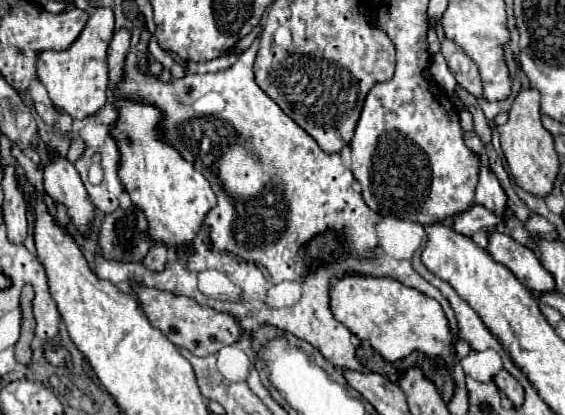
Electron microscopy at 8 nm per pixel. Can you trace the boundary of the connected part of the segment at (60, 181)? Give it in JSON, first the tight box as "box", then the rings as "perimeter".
{"box":[43,149,95,233],"perimeter":[[[45,149],[43,179],[47,195],[53,201],[63,203],[69,211],[71,221],[81,233],[85,233],[93,221],[95,205],[89,201],[83,181],[73,163],[63,159],[55,149]]]}

